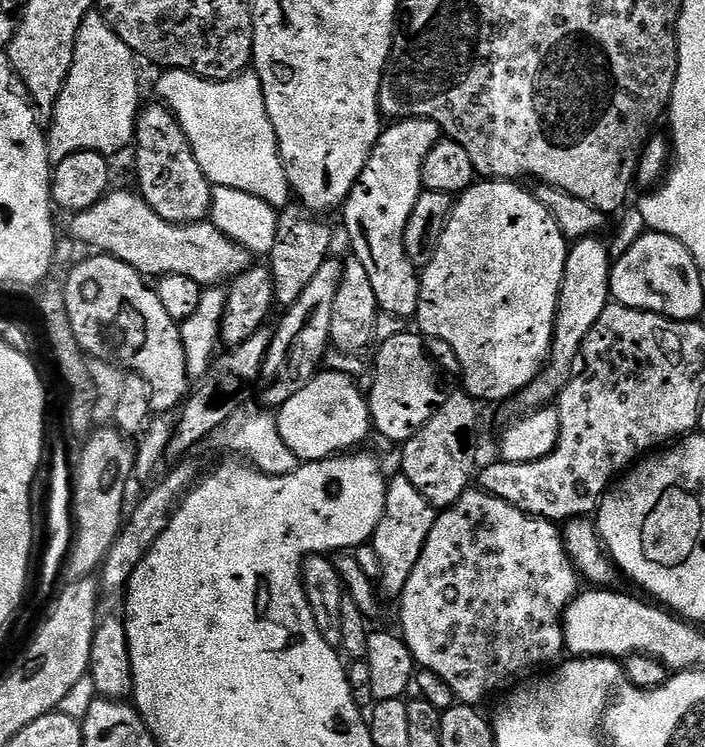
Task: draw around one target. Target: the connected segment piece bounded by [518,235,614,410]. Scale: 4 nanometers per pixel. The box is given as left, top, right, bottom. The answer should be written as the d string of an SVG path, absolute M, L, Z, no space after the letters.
M599 235L587 236L569 247L566 270L560 287L560 301L556 307L552 351L548 353L548 362L544 369L524 387L518 397L518 403L524 410L547 408L559 397L572 376L572 367L578 358L580 347L587 342L590 330L594 330L594 322L602 318L602 310L606 310L612 300L610 278L614 260L611 255L608 257L608 248L600 239Z

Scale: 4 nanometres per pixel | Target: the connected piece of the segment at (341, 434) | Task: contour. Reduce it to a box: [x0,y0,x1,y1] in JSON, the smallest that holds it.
[274,370,373,459]

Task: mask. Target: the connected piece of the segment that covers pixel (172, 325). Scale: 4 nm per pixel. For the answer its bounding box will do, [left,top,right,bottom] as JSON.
[62,254,190,413]

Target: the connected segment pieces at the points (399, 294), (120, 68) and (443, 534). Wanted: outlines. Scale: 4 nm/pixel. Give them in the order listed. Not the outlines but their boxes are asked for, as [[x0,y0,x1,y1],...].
[[342,120,440,322],[46,11,138,165],[398,490,582,706]]

